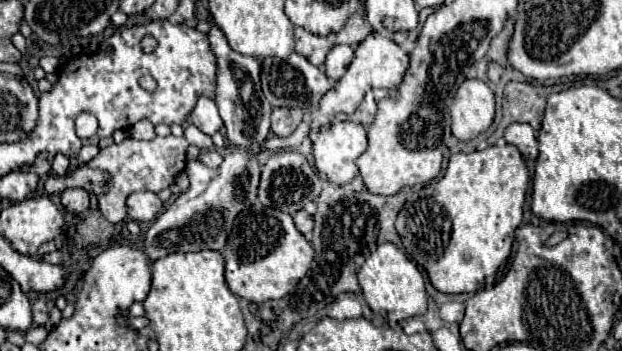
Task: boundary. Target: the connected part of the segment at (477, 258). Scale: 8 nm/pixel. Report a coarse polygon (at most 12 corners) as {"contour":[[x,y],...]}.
{"contour":[[513,144],[453,154],[395,226],[439,292],[495,284],[523,220]]}

